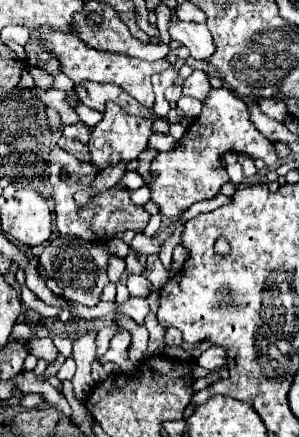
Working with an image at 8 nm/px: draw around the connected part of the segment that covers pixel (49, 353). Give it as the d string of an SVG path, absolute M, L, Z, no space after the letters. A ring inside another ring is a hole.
M31 338L26 339L26 346L32 355L43 358L47 364L53 364L59 356L59 350L55 348L51 338Z

